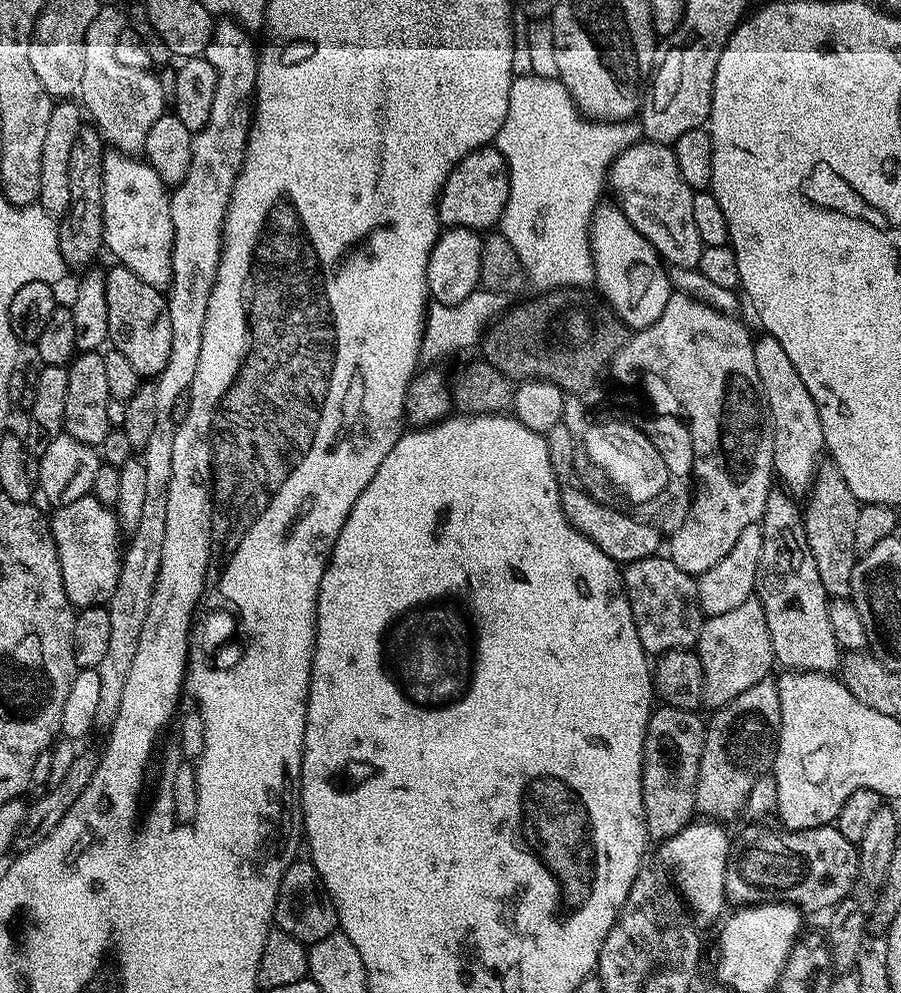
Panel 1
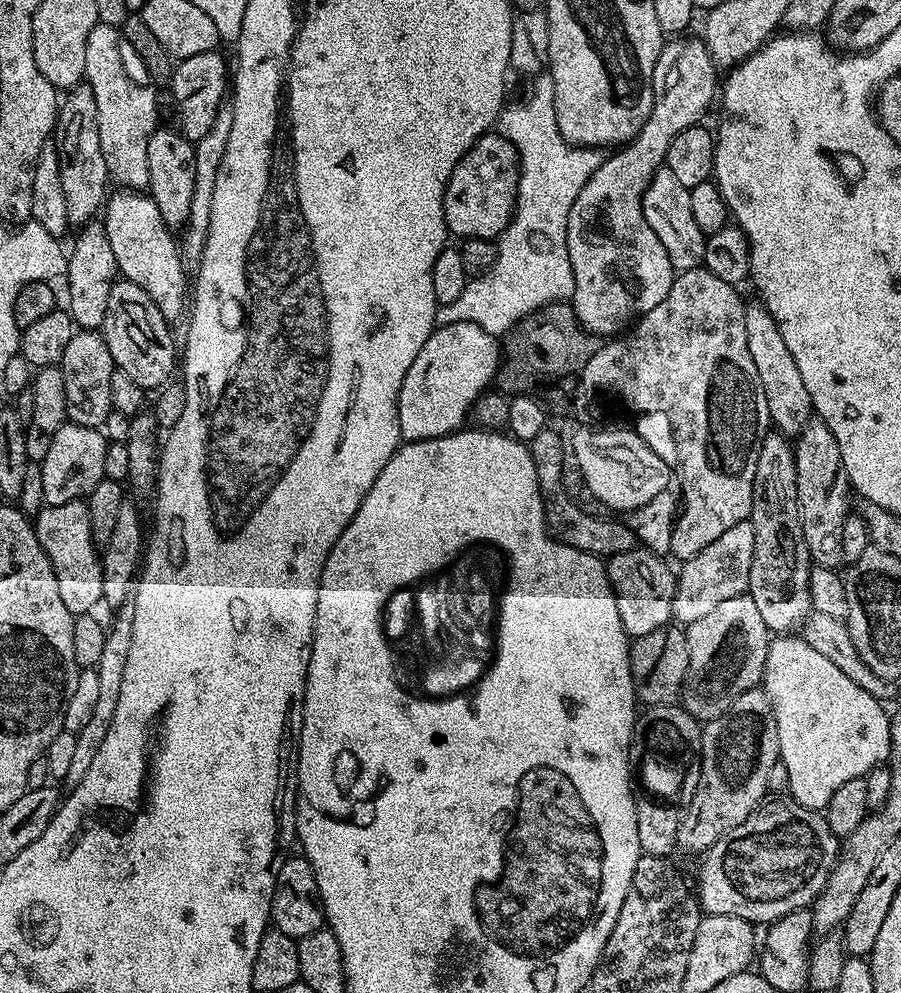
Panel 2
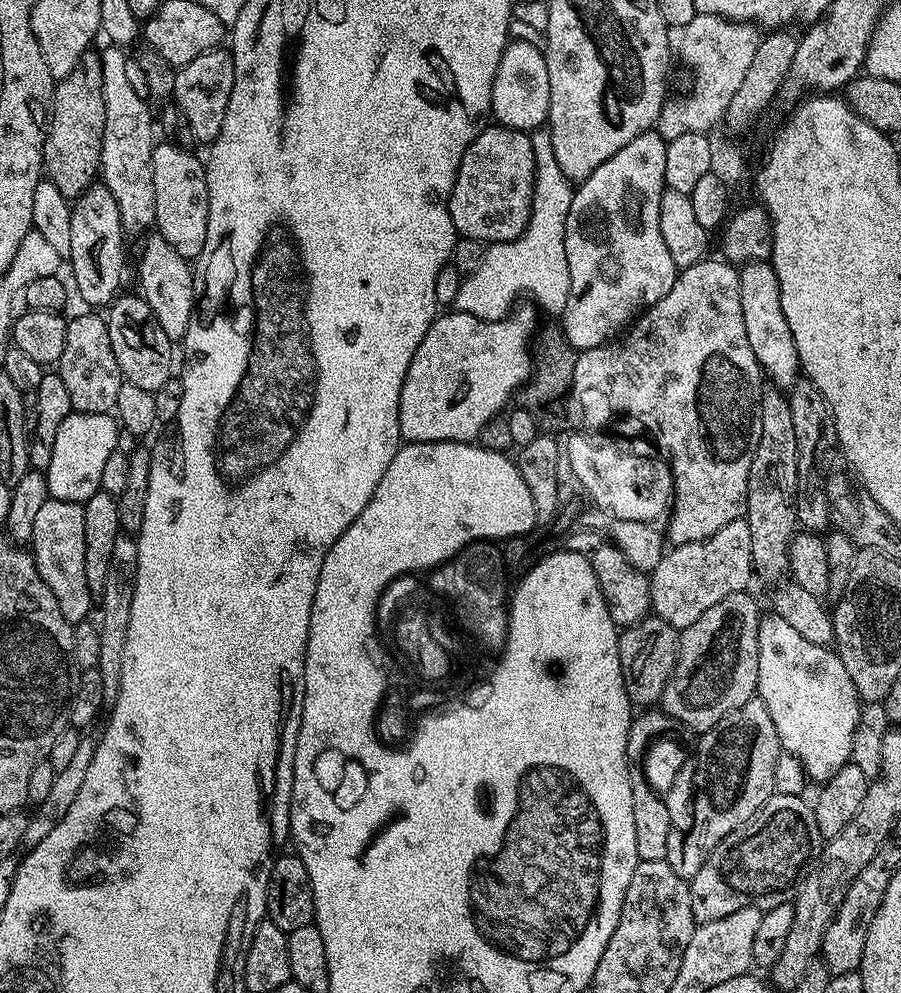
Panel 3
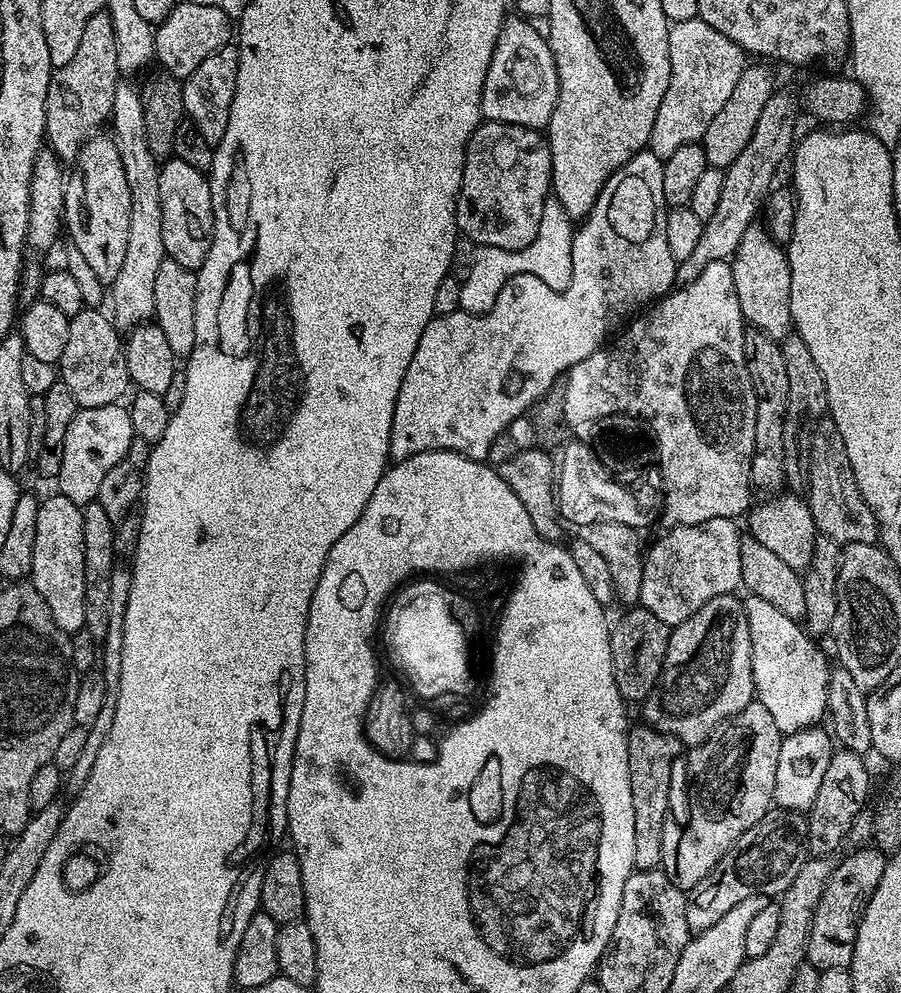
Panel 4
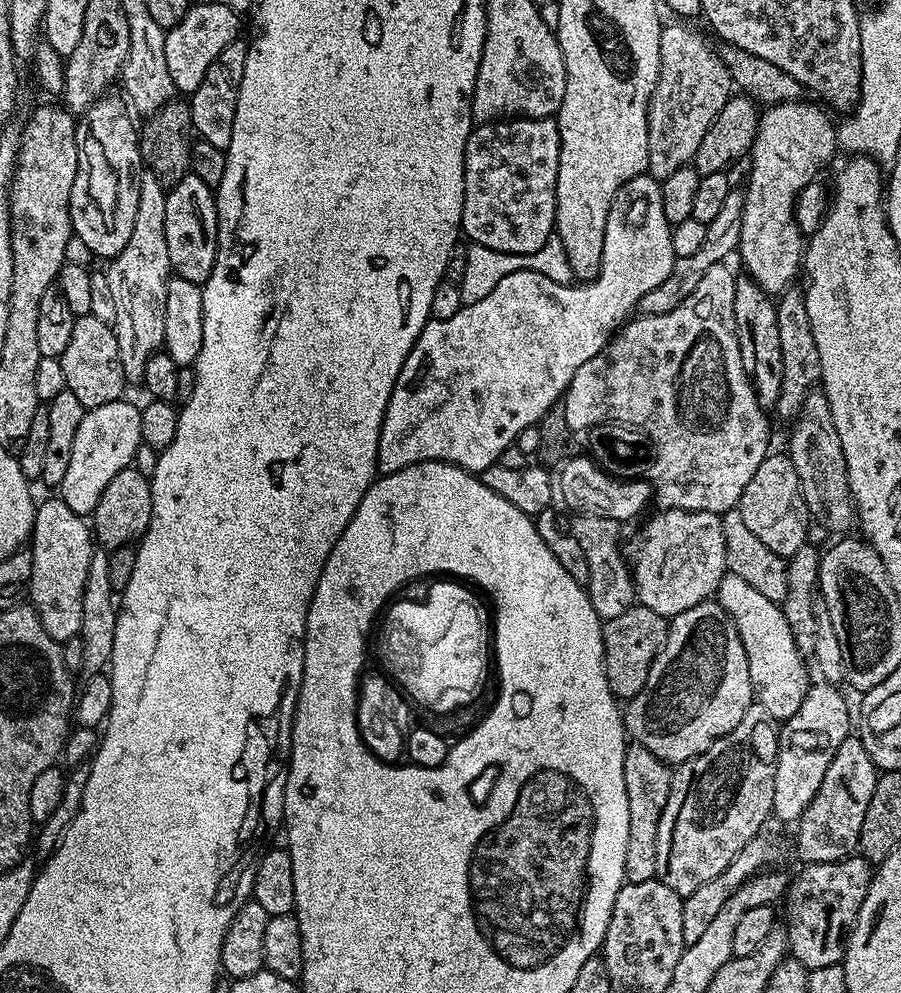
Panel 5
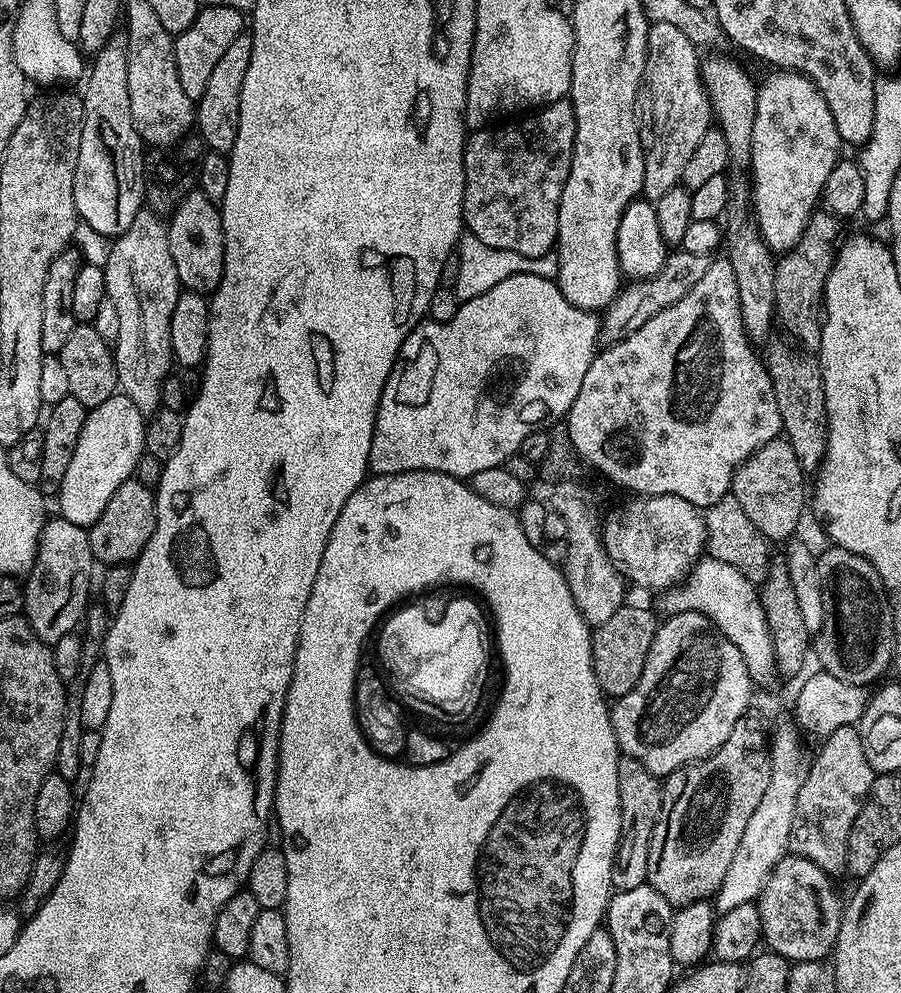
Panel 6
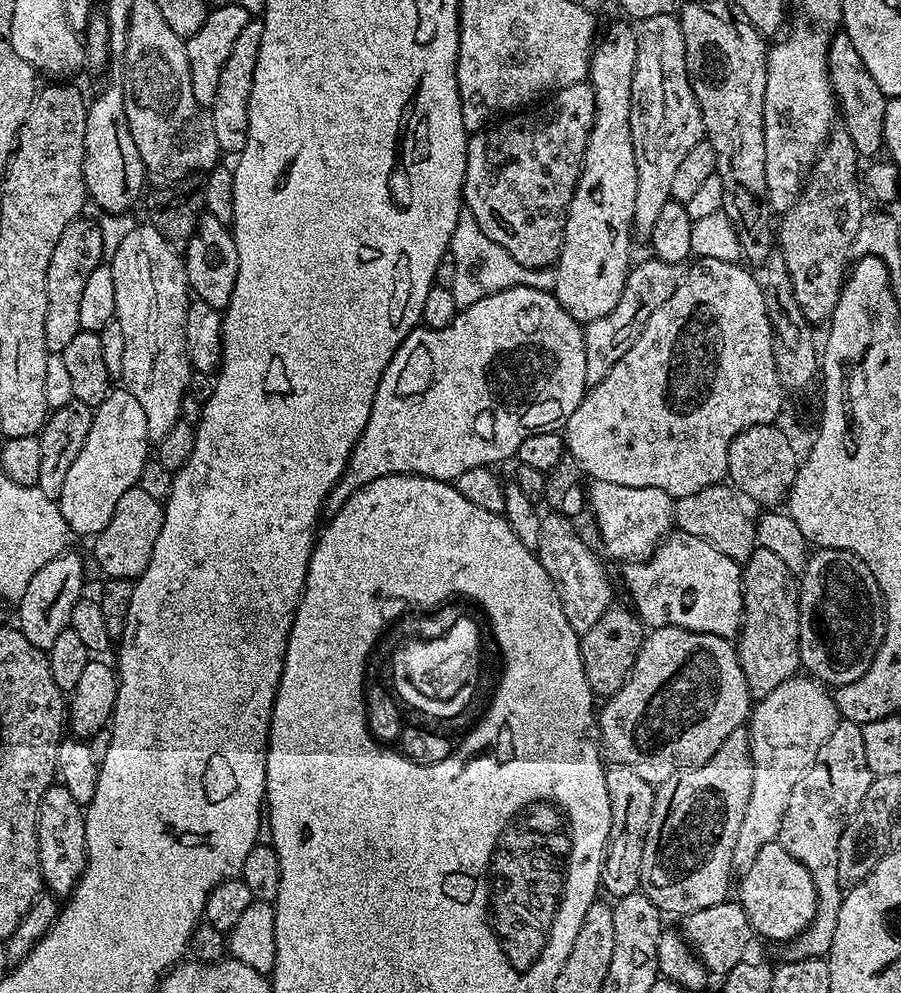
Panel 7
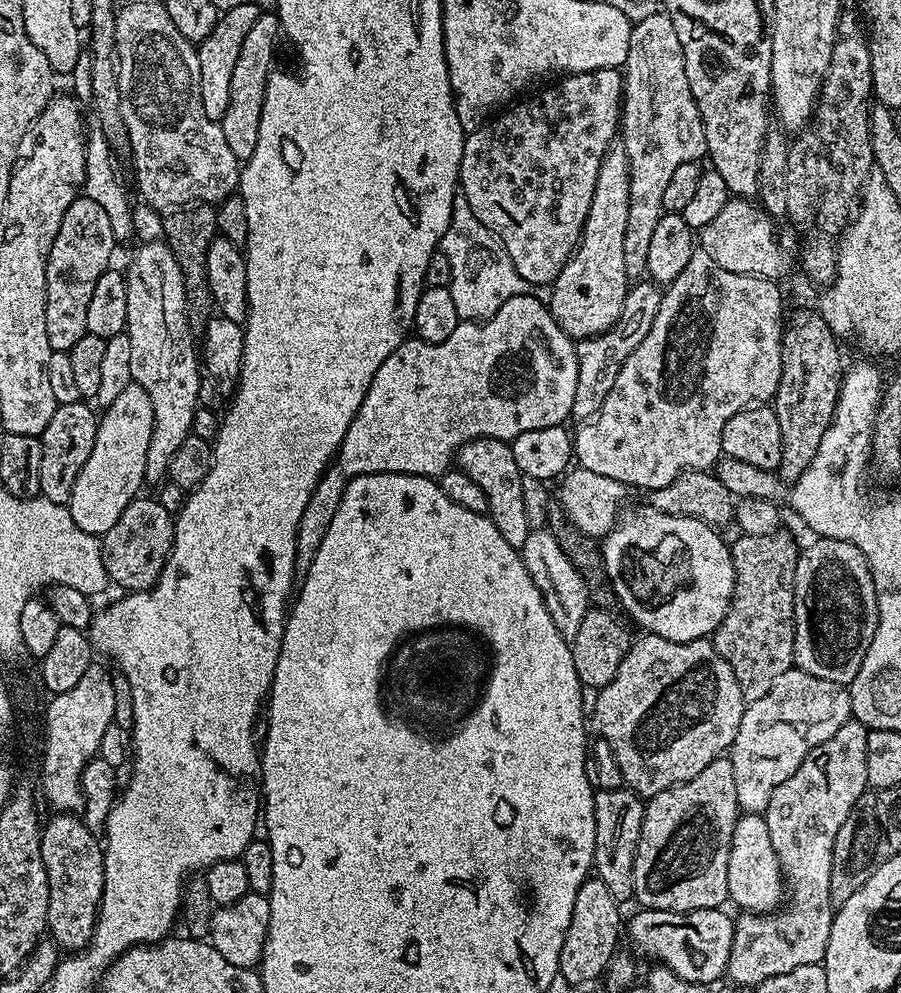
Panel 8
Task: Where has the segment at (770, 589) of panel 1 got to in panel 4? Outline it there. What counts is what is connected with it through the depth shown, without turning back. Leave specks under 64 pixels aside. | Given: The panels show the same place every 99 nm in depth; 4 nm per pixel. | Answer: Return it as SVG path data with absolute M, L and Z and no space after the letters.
M748 326L744 330L744 353L748 373L756 391L756 421L754 422L754 455L750 474L752 486L760 494L780 494L785 491L784 459L786 458L786 402L790 398L790 385L786 375L786 358L780 344L762 330Z

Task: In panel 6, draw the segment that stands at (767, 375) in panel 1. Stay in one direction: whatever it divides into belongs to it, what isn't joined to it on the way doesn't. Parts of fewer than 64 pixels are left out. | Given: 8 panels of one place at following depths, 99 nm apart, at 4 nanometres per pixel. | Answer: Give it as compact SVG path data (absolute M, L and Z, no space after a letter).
M776 70L771 74L773 76L765 84L761 83L756 93L750 187L758 230L773 253L783 254L796 245L798 238L802 238L809 218L817 211L826 180L842 159L842 141L838 126L834 126L834 114L830 114L830 106L826 106L826 98L822 98L810 78L791 70Z

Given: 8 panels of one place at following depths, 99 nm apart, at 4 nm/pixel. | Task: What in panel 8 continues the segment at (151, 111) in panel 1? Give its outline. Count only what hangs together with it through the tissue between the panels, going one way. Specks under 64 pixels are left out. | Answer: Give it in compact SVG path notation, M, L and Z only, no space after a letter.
M159 239L144 244L132 256L128 268L123 269L126 284L126 331L130 338L130 374L135 384L150 394L150 406L154 406L154 430L150 434L150 450L146 450L144 479L149 485L159 485L167 477L170 458L174 458L178 446L192 435L192 419L197 410L198 386L202 379L202 364L198 359L198 344L192 341L194 329L188 324L186 314L186 286L182 282L182 270L174 262L168 245Z

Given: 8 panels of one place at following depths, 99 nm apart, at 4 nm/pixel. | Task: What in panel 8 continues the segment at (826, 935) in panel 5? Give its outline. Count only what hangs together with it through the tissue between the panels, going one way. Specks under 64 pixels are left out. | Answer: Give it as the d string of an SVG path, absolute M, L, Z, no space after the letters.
M744 812L740 819L737 820L734 826L734 838L730 842L730 866L726 874L726 886L728 887L728 899L734 905L737 904L737 909L745 912L775 912L777 908L781 907L782 901L786 896L786 889L784 887L784 876L780 873L780 863L778 862L778 854L774 854L774 846L770 842L770 830L766 830L766 822L763 815L758 812Z

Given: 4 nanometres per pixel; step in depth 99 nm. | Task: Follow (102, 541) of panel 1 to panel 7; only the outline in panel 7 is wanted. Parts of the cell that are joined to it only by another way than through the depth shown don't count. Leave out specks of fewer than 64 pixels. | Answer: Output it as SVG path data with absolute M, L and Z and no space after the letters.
M65 550L58 558L46 562L34 578L30 578L30 586L26 586L26 594L18 601L20 621L18 627L22 634L33 646L47 650L54 646L58 634L69 627L71 611L85 591L84 588L84 560L73 550Z

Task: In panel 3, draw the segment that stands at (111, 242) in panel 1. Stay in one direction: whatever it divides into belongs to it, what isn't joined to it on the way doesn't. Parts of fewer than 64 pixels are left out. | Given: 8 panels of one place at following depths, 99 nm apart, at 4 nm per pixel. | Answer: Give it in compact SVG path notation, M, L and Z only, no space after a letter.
M159 234L148 235L143 237L145 240L140 248L140 265L136 268L140 275L138 292L144 297L150 310L154 310L154 318L158 318L158 326L162 326L162 331L174 342L180 342L190 330L192 314L196 311L194 268L182 258L182 254L178 254L178 250L174 250L174 246L170 246L170 242L166 242L166 238Z

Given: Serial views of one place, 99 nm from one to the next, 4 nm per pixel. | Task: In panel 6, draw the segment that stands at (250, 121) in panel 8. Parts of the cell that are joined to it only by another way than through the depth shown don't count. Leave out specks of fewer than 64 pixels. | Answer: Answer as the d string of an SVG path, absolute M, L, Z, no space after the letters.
M241 34L234 43L222 53L222 58L214 65L206 90L195 105L195 131L199 139L213 152L231 153L234 138L238 138L238 110L242 106L242 82L252 57L251 35Z

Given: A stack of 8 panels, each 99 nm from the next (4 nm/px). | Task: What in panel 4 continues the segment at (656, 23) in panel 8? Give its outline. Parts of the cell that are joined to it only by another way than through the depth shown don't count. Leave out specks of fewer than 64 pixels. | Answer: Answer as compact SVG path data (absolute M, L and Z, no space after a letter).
M699 18L671 25L668 41L670 86L666 86L662 106L658 106L658 114L654 118L654 130L650 130L648 139L648 148L661 158L674 154L674 150L682 146L703 141L706 126L710 126L714 114L718 114L718 110L722 110L722 105L729 100L746 66L744 49Z

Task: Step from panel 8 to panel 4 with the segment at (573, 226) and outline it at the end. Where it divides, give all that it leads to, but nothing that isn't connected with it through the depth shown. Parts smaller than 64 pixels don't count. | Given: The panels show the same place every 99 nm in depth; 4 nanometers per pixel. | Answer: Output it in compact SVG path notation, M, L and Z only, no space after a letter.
M497 120L481 123L464 151L460 193L456 195L456 227L478 246L522 250L534 242L552 190L552 159L545 133L534 128L503 124Z

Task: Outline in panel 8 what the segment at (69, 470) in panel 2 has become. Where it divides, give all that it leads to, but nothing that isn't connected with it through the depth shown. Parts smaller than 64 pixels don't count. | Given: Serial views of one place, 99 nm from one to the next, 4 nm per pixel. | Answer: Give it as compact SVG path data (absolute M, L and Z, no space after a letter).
M135 383L126 386L115 402L99 413L94 450L90 450L90 458L86 458L86 466L82 466L66 505L70 518L86 534L102 538L122 518L122 510L141 495L140 487L146 484L146 450L150 450L153 430L154 406L150 406L150 394Z

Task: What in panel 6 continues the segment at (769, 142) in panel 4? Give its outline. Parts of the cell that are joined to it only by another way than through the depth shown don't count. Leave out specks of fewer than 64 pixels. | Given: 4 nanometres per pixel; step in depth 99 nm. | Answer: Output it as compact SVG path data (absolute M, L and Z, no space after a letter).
M676 250L664 259L662 270L658 270L656 274L645 280L632 280L629 288L628 285L621 287L612 299L612 303L603 309L599 343L604 346L617 344L630 334L634 334L634 330L650 322L654 314L674 306L674 302L678 302L686 293L694 290L702 274L706 274L711 265L712 260L708 256L692 256L686 251Z

